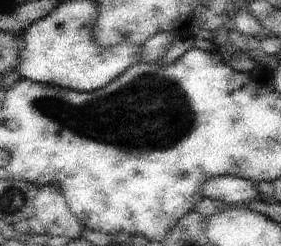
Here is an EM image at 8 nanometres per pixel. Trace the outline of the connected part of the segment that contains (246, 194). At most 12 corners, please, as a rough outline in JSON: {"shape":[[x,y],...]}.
{"shape":[[243,177],[208,179],[202,196],[230,205],[260,197],[258,186]]}

